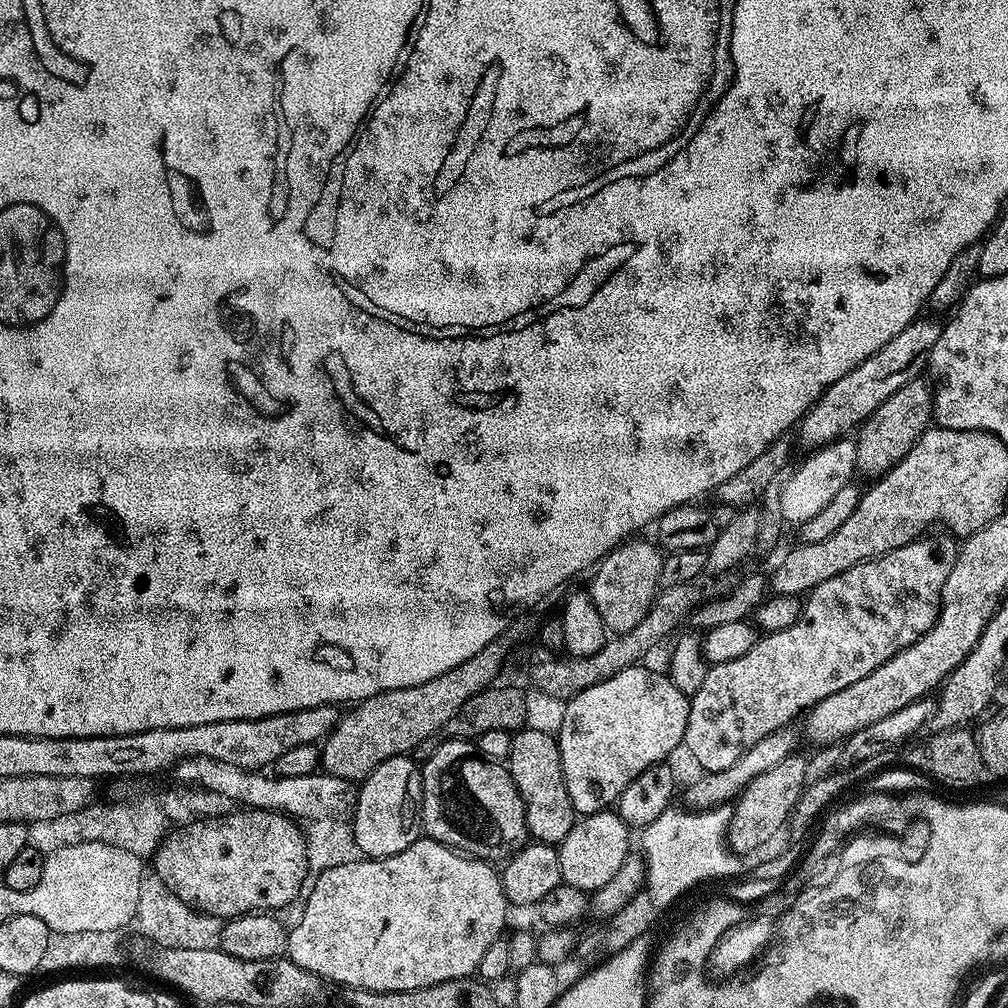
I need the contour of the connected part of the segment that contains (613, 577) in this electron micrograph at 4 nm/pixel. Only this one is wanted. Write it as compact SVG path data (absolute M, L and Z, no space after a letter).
M629 538L619 544L594 568L596 577L592 580L590 595L605 629L612 634L634 630L634 626L638 626L638 622L646 618L661 587L660 575L664 561L661 549L651 539L636 539L640 538Z

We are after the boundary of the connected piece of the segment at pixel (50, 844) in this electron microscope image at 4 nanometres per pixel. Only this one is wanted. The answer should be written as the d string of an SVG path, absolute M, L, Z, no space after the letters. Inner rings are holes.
M188 788L176 795L182 804L176 804L176 808L180 810L176 810L172 816L158 812L160 810L158 806L162 804L160 804L159 797L158 804L156 804L156 796L148 796L134 804L110 806L98 802L74 814L62 815L46 823L30 824L28 826L29 841L45 854L64 848L66 845L80 844L82 841L102 841L108 845L118 846L122 850L130 850L138 857L148 858L160 847L160 843L156 841L156 836L158 836L156 832L166 824L166 818L174 818L178 821L178 827L183 827L185 824L192 824L198 820L213 820L215 817L227 816L238 810L238 805L232 798L225 798L222 794L215 794L213 791ZM134 836L138 836L138 842L142 842L140 846L134 846L134 840L136 840ZM146 836L150 836L150 842L146 842Z

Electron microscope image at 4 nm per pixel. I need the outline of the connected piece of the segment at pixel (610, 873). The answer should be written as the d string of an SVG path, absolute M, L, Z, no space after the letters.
M615 810L595 812L577 819L576 825L570 830L570 834L566 834L566 838L558 845L561 881L582 890L586 894L596 893L599 888L606 886L606 882L610 882L610 878L614 878L614 874L618 874L618 870L622 870L622 862L626 862L626 858L630 854L628 835L630 835L628 825L624 823L620 813Z

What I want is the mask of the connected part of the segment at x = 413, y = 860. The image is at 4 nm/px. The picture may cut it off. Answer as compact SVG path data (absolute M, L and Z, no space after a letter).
M431 838L416 840L406 850L393 856L379 858L361 858L354 862L346 862L346 866L330 866L319 873L311 881L307 889L308 901L300 912L300 921L291 925L288 934L287 959L295 962L302 970L310 970L314 975L321 976L324 981L332 980L344 988L365 988L375 992L389 992L390 990L418 990L426 986L434 986L438 982L463 980L471 977L482 962L482 954L494 946L494 942L505 935L504 923L508 920L510 905L504 893L504 884L500 881L500 872L489 861L477 860L465 853L449 848L447 844L440 844Z

